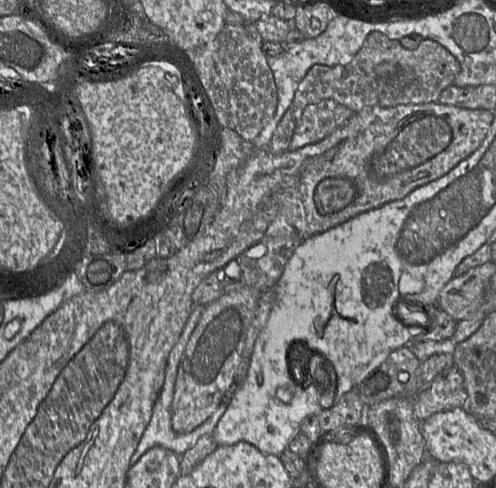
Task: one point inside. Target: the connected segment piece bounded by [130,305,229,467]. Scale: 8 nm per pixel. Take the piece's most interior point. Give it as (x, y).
(159, 432)

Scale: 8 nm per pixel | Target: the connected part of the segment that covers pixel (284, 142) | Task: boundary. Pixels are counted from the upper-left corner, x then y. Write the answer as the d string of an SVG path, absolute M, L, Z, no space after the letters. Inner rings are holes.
M372 32L367 36L362 47L349 64L332 67L315 64L308 70L295 92L291 105L278 123L266 149L274 154L281 154L289 150L294 131L300 122L304 109L309 104L324 99L333 99L356 113L374 106L394 107L398 105L438 102L441 92L448 86L453 85L459 71L460 65L455 57L442 45L433 40L423 39L415 50L408 50L399 41L392 40L380 32ZM381 63L394 64L396 67L395 73L390 77L378 76L375 73L375 67Z

